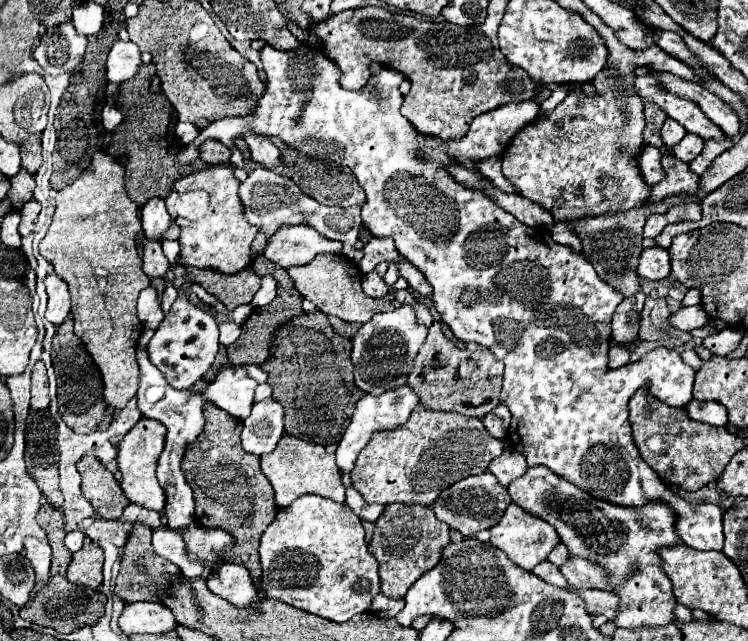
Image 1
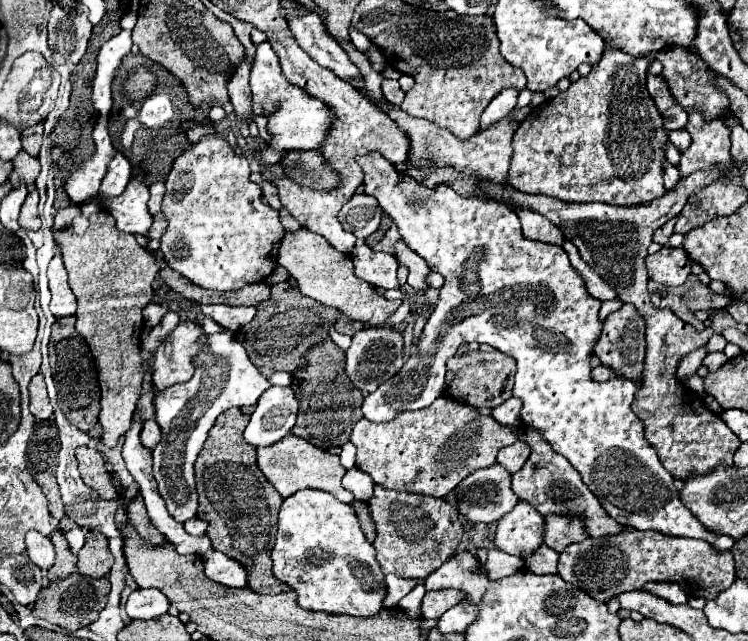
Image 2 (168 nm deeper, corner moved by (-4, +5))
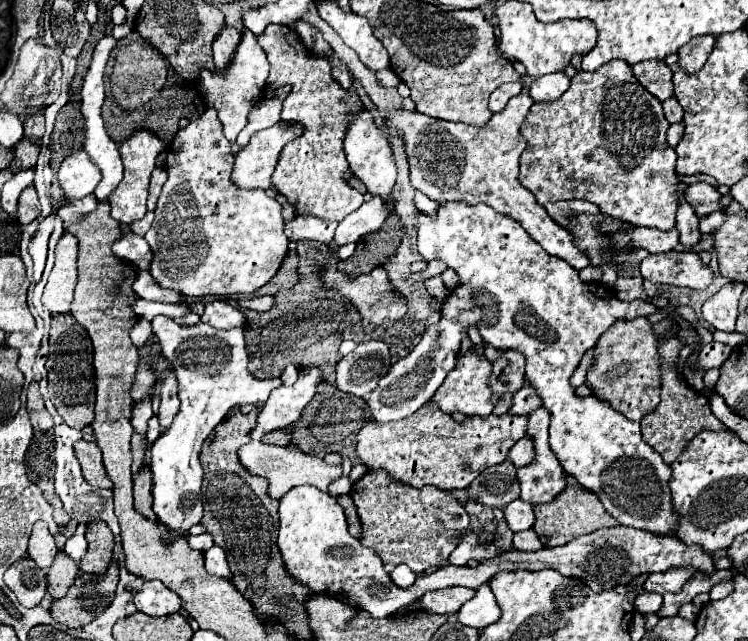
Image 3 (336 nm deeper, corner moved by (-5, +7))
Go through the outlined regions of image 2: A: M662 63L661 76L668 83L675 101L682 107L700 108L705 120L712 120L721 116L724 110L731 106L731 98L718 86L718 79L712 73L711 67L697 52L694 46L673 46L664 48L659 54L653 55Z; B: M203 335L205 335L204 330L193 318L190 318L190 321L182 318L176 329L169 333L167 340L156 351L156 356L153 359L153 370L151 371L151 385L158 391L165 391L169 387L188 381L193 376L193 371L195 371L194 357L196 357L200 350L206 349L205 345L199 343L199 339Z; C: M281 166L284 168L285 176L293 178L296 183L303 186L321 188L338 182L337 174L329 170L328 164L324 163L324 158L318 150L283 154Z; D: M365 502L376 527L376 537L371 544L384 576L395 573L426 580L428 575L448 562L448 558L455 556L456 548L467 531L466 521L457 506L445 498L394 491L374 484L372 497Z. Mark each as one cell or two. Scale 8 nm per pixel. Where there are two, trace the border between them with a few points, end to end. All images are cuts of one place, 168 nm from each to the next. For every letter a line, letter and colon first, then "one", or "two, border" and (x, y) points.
A: one
B: one
C: one
D: one

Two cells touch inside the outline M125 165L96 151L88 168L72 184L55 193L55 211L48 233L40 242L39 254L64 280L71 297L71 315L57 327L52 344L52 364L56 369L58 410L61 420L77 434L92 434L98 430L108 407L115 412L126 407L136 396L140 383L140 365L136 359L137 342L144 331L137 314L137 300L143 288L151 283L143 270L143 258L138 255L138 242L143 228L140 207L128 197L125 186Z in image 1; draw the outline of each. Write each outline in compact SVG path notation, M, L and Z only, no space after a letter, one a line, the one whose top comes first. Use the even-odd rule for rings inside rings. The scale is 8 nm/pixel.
M96 151L88 168L72 184L55 193L55 211L50 228L39 244L39 254L54 266L54 273L68 286L74 332L84 341L98 365L104 381L104 398L115 412L125 408L137 394L140 365L136 362L136 347L144 331L137 314L137 300L141 290L151 283L143 270L143 258L138 255L138 242L143 233L140 207L128 197L125 172L125 165L120 160L104 151Z
M72 315L57 327L52 344L52 364L56 369L58 410L61 420L77 434L92 434L98 430L108 408L104 398L104 381L98 365L86 349L83 340L74 332Z

